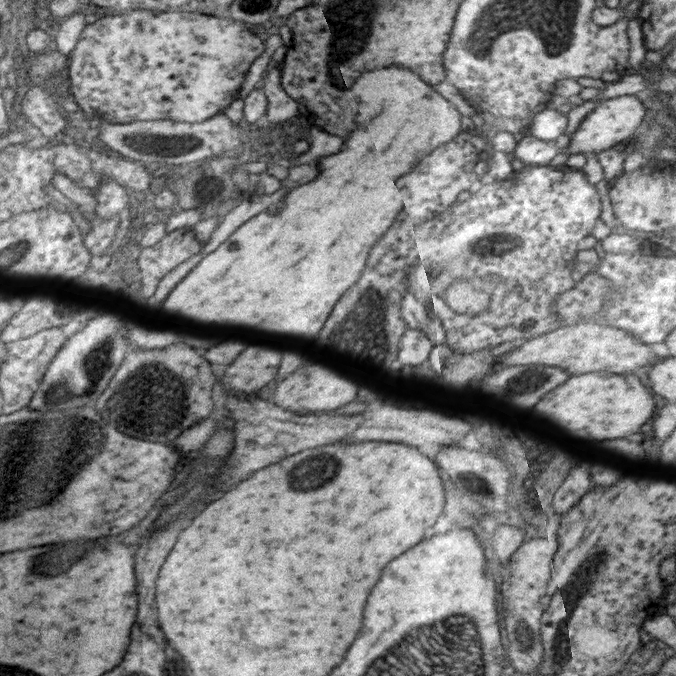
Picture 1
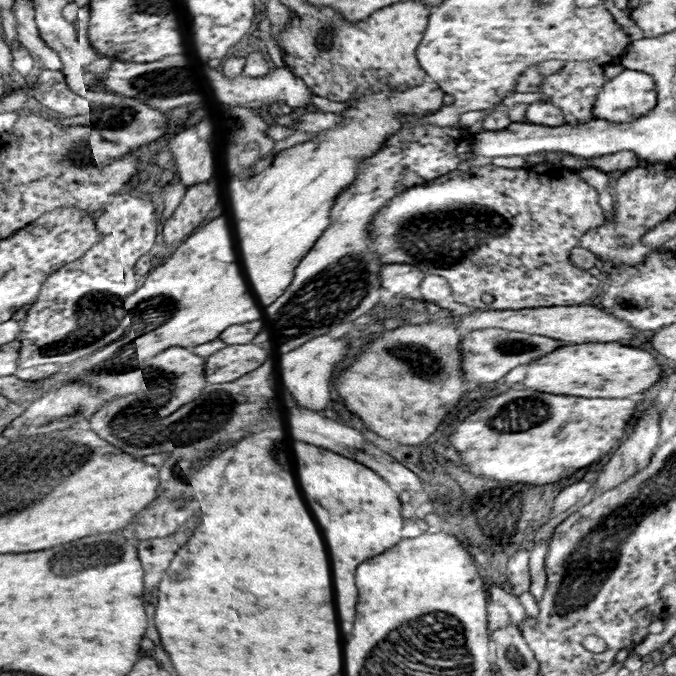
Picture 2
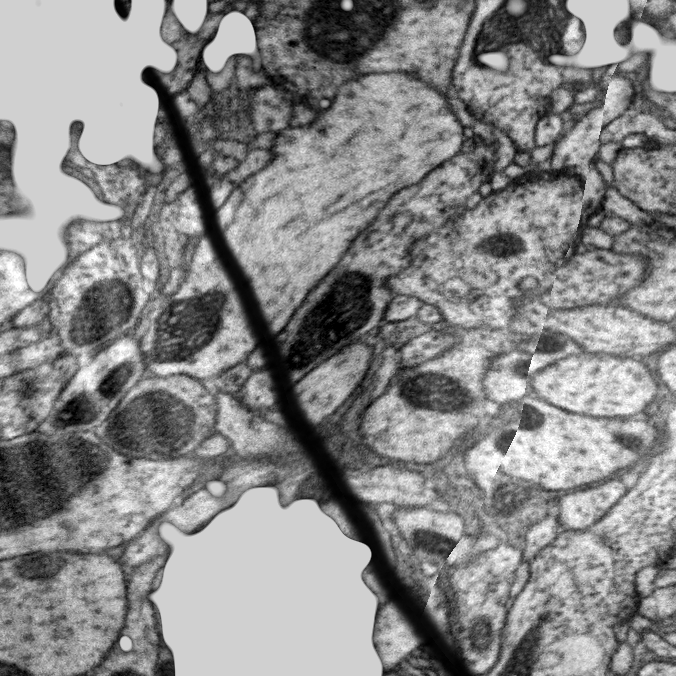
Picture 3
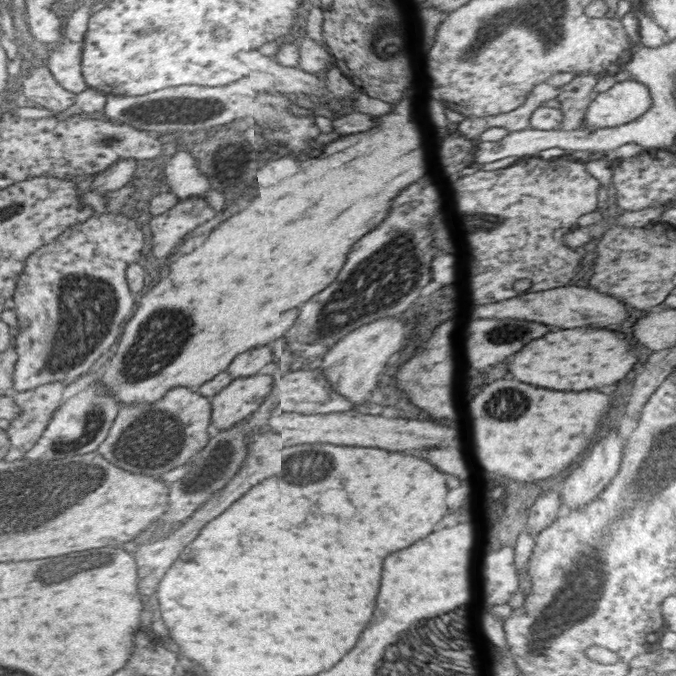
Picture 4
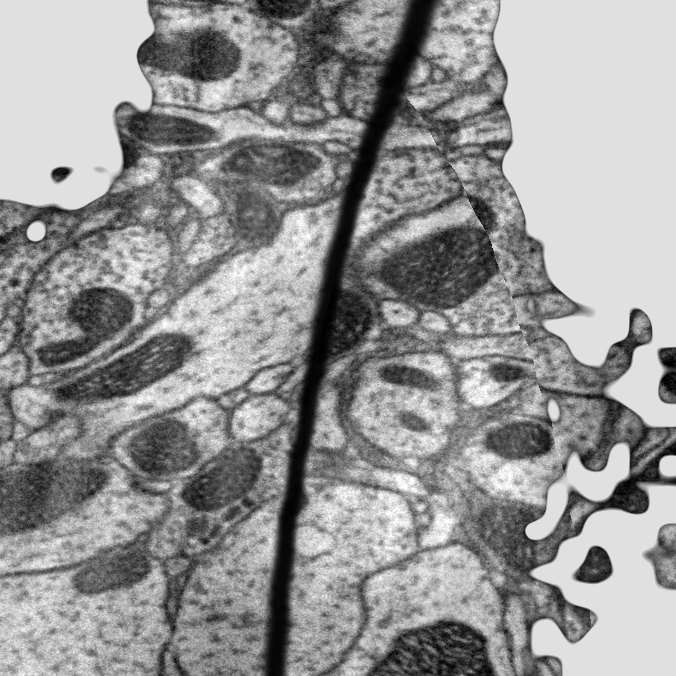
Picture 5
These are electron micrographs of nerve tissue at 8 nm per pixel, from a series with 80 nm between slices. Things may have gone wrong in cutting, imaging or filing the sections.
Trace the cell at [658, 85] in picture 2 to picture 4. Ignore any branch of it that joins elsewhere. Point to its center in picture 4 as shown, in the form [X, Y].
[655, 130]

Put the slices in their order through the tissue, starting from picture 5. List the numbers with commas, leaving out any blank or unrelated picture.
5, 2, 4, 1, 3

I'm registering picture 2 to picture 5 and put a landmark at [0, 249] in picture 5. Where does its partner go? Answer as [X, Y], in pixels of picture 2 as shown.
[9, 255]

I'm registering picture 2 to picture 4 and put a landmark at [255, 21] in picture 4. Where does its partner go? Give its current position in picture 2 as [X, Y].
[204, 34]

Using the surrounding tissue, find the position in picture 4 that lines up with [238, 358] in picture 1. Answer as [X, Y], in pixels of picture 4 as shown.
[229, 387]

